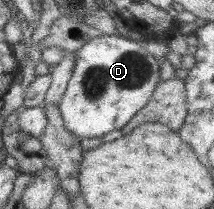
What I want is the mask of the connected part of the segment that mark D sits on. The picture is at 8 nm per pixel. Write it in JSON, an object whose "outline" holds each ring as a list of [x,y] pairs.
{"outline":[[[101,34],[74,54],[73,75],[58,105],[65,129],[81,140],[103,137],[115,129],[123,129],[149,104],[161,81],[157,59],[145,46],[122,35]]]}

